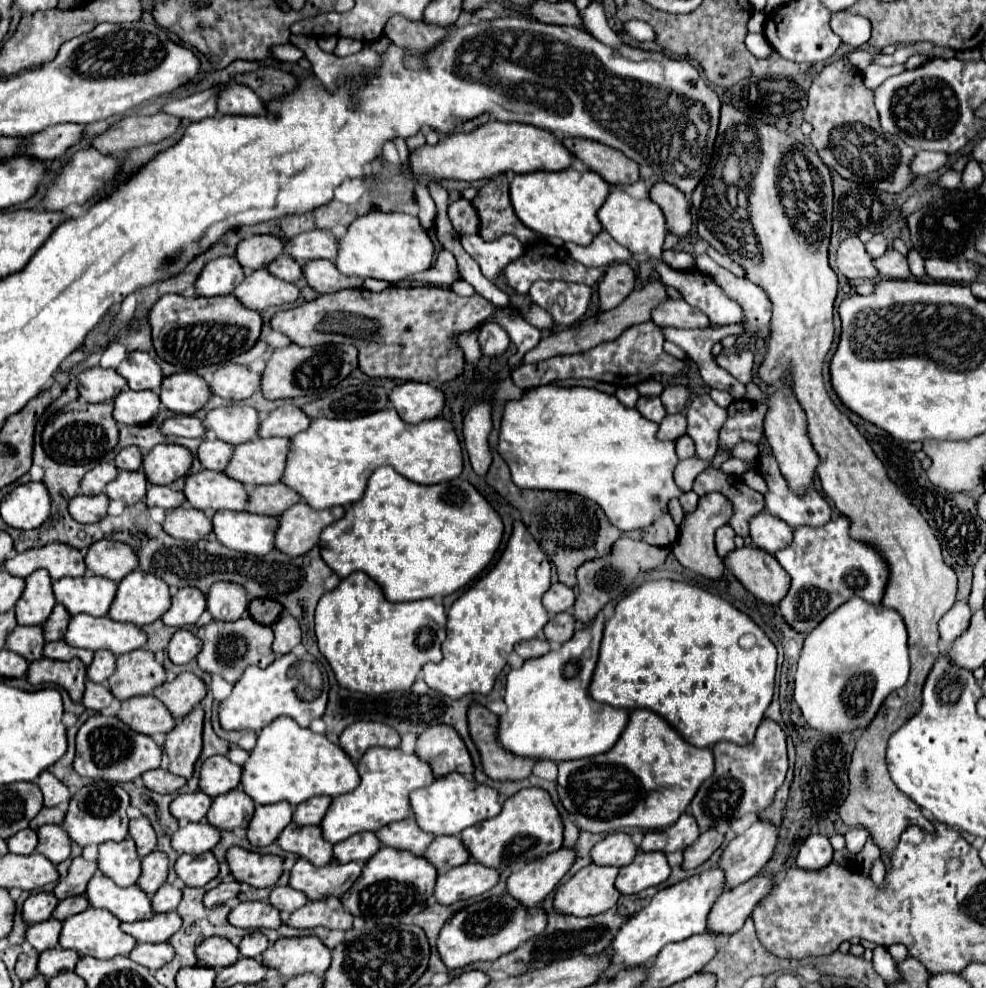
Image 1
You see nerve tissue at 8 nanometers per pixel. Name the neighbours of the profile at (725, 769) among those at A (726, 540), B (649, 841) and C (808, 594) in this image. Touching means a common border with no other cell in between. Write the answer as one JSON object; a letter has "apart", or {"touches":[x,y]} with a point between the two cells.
{"A":"apart","B":{"touches":[696,822]},"C":"apart"}

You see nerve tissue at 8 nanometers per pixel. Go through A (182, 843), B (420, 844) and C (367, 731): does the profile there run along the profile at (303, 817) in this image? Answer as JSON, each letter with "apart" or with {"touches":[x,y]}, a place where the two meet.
{"A":"apart","B":"apart","C":"apart"}

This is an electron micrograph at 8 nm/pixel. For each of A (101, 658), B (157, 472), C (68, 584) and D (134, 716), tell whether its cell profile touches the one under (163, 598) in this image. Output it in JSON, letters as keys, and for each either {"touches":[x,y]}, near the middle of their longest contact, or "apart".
{"A":"apart","B":"apart","C":{"touches":[112,600]},"D":"apart"}

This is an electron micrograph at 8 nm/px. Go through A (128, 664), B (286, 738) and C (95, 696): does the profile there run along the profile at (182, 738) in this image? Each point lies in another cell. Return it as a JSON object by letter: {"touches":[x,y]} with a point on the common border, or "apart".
{"A":"apart","B":"apart","C":"apart"}

